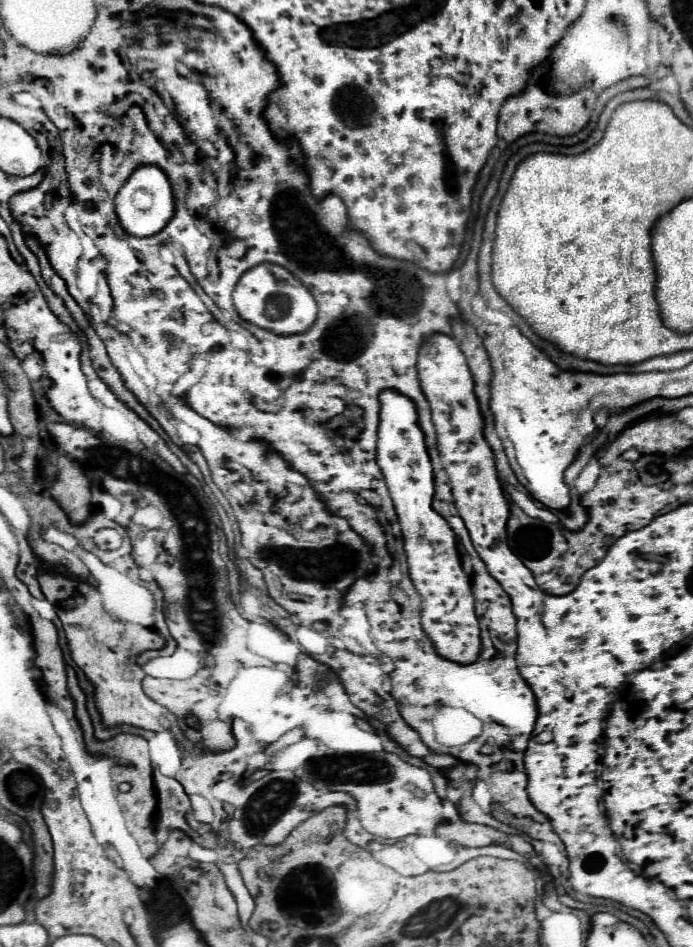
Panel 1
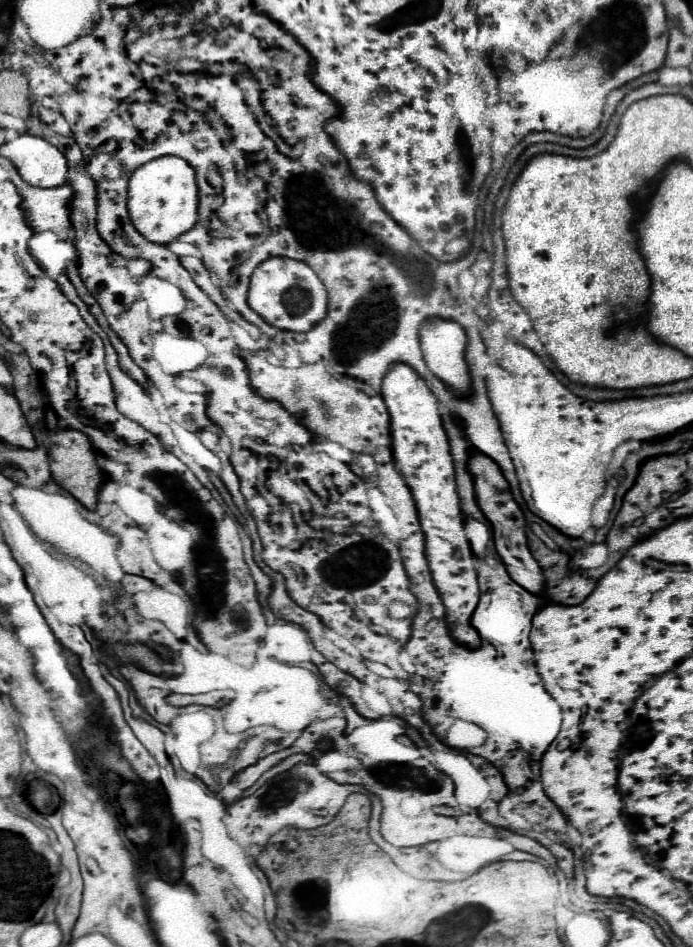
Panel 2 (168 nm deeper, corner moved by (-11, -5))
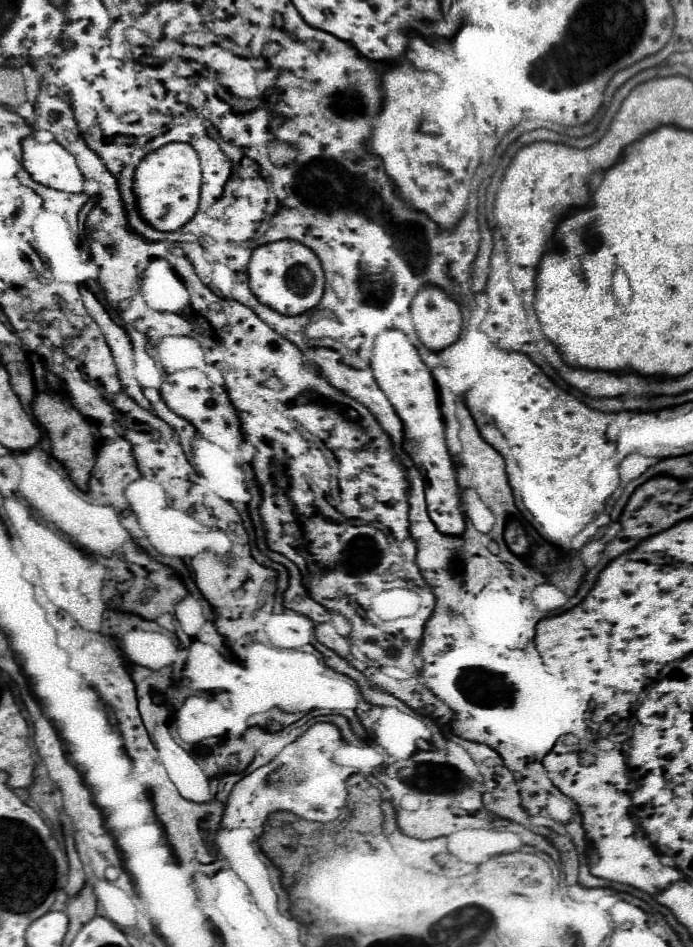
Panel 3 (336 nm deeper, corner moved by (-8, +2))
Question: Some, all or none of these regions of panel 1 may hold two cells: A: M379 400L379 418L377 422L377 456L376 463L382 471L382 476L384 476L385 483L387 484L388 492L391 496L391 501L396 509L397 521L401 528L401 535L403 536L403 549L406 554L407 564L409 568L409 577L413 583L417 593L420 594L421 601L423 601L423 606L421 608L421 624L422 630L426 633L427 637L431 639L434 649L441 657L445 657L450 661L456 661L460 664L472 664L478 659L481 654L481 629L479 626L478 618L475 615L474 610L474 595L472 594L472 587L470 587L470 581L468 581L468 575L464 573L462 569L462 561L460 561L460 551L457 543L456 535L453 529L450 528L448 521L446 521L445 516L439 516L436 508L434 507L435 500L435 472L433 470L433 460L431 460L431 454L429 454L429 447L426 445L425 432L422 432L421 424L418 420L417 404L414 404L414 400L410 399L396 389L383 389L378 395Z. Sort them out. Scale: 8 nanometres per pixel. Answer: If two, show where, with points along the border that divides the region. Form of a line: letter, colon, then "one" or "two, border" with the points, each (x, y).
A: one

